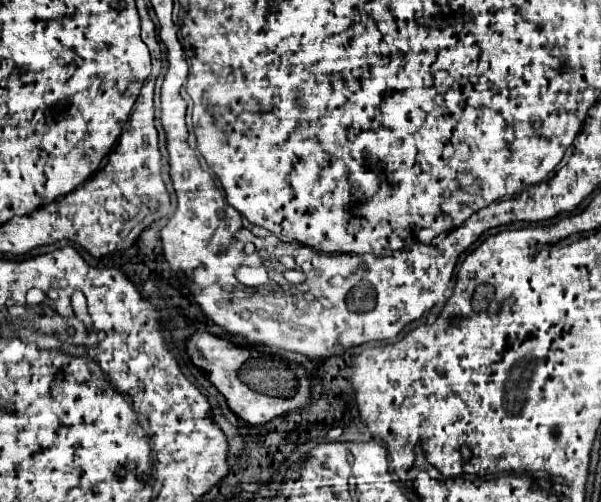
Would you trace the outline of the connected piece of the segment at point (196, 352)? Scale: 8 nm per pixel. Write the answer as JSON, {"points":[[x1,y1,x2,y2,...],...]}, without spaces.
{"points":[[203,332,203,334,193,334,187,338,187,356,191,358,191,362,205,372,205,376,209,378,209,382,225,396,229,408,239,416,243,418,245,422,249,424,265,424,269,420,273,420,275,416,283,416,295,408,303,408,305,404,295,404,295,396,291,398,273,398,273,396,265,396,265,394,257,394,253,392,247,384,243,384,239,378,237,378,237,370,239,366,249,358,249,356,257,356,255,350,249,350,249,348,241,348,229,340,223,340,223,338,217,338,209,332]]}

